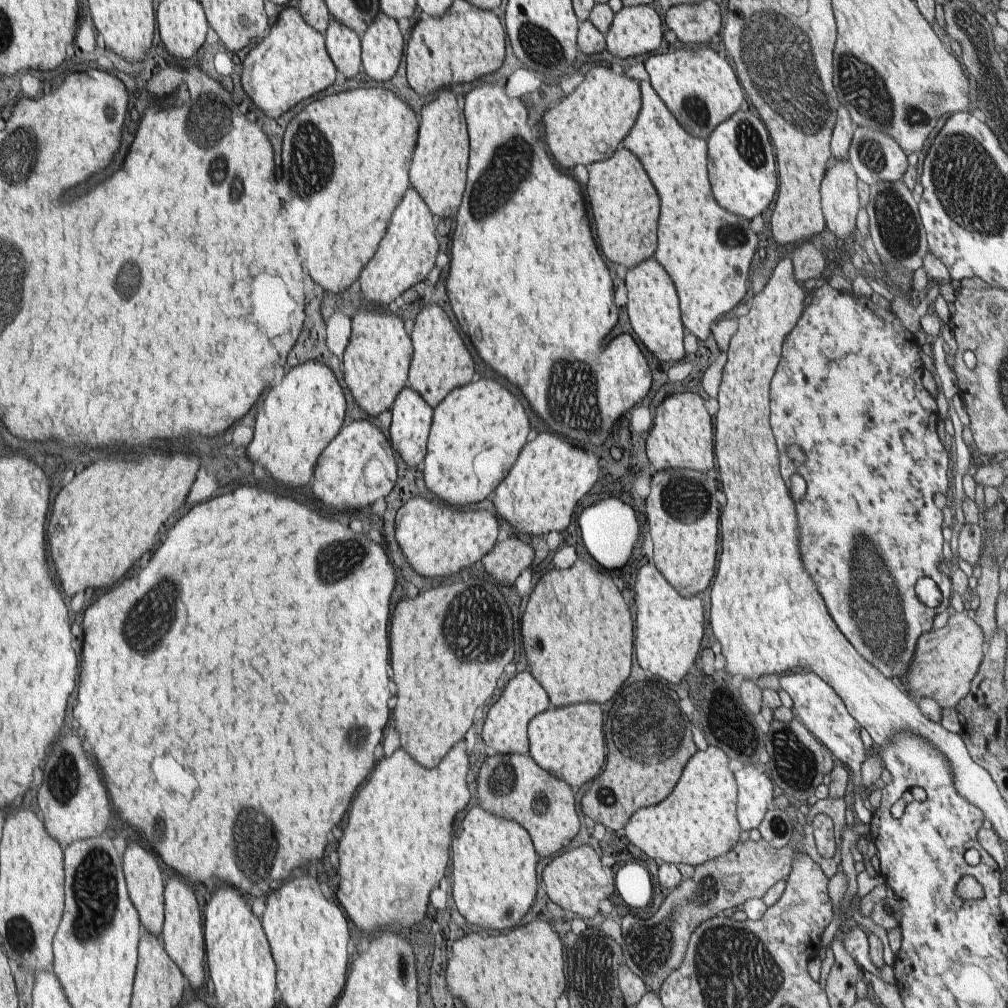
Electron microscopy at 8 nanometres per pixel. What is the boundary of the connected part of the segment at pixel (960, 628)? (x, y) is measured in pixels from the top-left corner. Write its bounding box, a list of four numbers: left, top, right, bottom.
[896,611,986,708]

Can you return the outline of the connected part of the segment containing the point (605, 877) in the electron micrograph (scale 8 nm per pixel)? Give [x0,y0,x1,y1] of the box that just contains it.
[542,845,614,918]

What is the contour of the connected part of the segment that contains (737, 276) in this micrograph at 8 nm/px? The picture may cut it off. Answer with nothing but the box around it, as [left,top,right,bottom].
[622,82,758,339]

